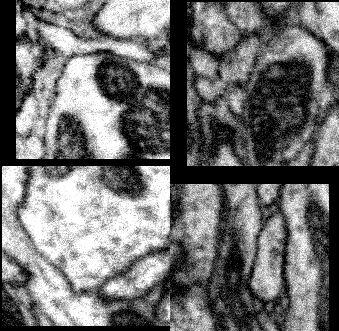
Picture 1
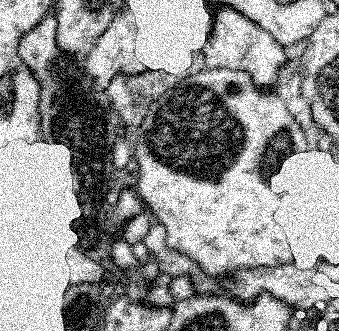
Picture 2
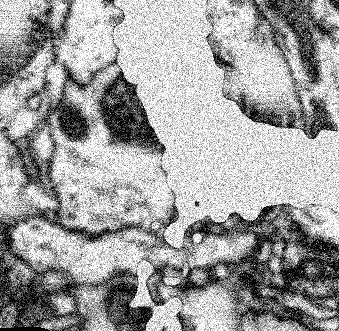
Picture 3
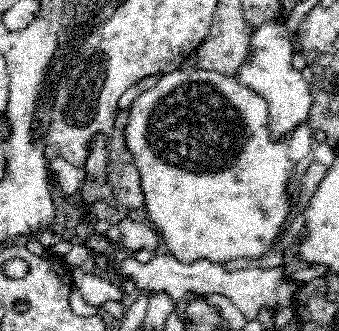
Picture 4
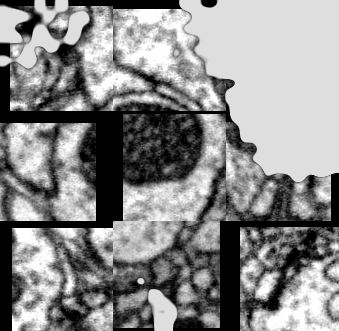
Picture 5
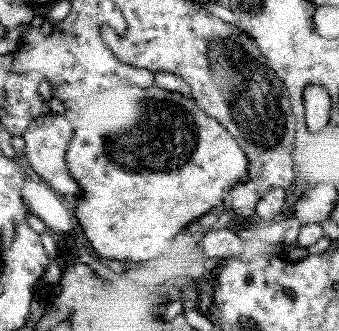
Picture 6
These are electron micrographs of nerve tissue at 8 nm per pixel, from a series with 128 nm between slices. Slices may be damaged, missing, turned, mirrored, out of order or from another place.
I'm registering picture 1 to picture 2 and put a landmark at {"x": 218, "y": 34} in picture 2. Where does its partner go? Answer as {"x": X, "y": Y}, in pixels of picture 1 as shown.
{"x": 135, "y": 27}

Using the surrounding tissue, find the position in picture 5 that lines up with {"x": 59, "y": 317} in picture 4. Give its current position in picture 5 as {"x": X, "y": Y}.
{"x": 302, "y": 323}

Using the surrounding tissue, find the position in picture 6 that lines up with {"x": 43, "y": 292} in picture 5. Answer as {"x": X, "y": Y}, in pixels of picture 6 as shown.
{"x": 19, "y": 277}

